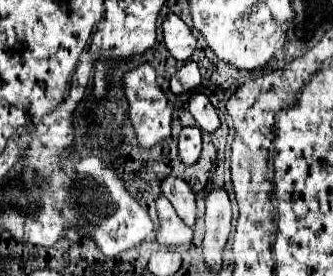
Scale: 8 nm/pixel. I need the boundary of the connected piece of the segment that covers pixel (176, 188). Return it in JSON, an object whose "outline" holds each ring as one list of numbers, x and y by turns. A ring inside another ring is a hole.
{"outline":[[167,177,161,183,163,195,169,199,169,203,173,205,173,209,177,211,177,215,189,225,195,227,195,217,197,217,197,207,195,207,195,195,191,191,191,187,177,177]]}

